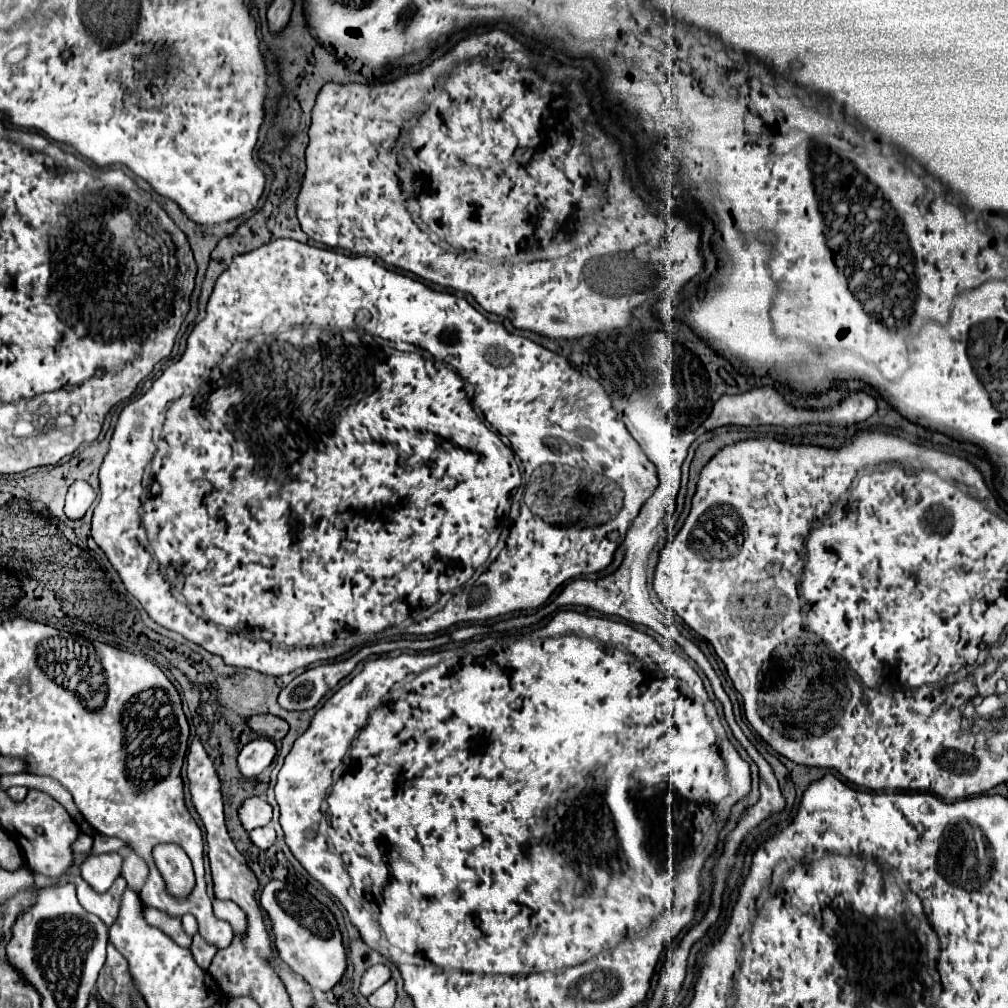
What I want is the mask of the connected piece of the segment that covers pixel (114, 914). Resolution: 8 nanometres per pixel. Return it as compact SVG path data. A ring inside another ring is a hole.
M62 876L60 878L60 884L62 882L68 882L72 880L76 886L78 886L78 902L84 906L86 912L90 914L96 914L100 920L104 920L106 926L112 926L118 918L118 912L120 912L120 902L122 902L122 894L126 890L126 880L120 876L116 878L116 882L110 886L110 890L106 890L104 894L98 894L94 892L80 876L74 876L74 878L68 878L68 876Z

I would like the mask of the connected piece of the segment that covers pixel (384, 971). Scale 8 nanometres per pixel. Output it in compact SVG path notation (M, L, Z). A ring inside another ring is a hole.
M376 964L372 968L368 968L362 974L362 982L360 982L360 992L364 996L370 996L374 990L378 990L382 984L386 984L386 980L390 980L390 970L384 964Z

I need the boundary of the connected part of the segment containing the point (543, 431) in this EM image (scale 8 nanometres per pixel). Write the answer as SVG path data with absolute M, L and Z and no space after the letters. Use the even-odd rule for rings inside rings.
M272 240L272 242L268 242L268 244L264 244L264 246L260 246L260 248L256 248L256 250L252 250L252 252L246 252L246 254L240 254L240 256L234 256L234 260L232 260L232 264L230 264L230 266L228 266L228 268L226 268L226 270L224 270L224 272L222 272L222 274L220 274L220 276L218 276L218 280L216 280L216 284L214 284L214 290L212 290L212 296L210 296L210 302L208 302L208 306L206 306L206 318L204 318L204 320L202 320L202 322L200 322L200 324L196 324L196 328L194 328L194 330L192 330L192 334L190 334L190 336L188 336L188 346L186 346L186 352L184 352L184 354L182 354L182 358L180 358L180 360L178 360L178 362L174 362L174 364L170 364L170 366L168 366L168 368L166 368L166 370L164 370L164 374L162 374L162 376L160 376L160 378L158 378L158 380L156 380L156 382L154 382L154 384L152 384L152 388L150 388L150 390L148 390L148 392L146 392L146 394L144 394L144 396L142 396L142 398L138 398L138 400L134 400L134 402L130 402L130 404L128 404L128 406L126 406L126 408L124 408L124 410L122 410L122 412L120 412L120 418L118 418L118 422L116 422L116 428L114 428L114 434L112 434L112 440L110 440L110 450L108 450L108 454L106 454L106 456L104 456L104 462L102 462L102 466L100 466L100 472L98 472L98 480L100 480L100 500L98 500L98 504L96 504L96 508L94 508L94 514L92 514L92 530L90 530L90 536L92 536L92 538L94 538L94 542L96 542L96 544L98 544L98 546L100 546L100 548L102 548L102 550L104 550L104 554L106 554L106 558L108 558L108 560L110 560L110 564L112 564L112 566L114 566L114 570L116 570L116 572L118 572L118 574L120 574L120 578L122 578L122 582L124 582L124 586L126 586L126 590L128 590L128 592L130 592L130 594L132 594L132 596L134 596L134 598L136 598L136 600L138 600L138 602L140 602L140 606L142 606L142 608L144 608L144 610L146 610L146 614L148 614L148 616L150 616L150 618L152 618L152 620L154 620L154 622L156 622L156 624L158 624L158 626L162 626L162 628L168 628L168 630L172 630L172 632L178 632L178 634L182 634L182 636L184 636L184 638L186 638L186 640L188 640L188 642L194 642L194 644L198 644L198 646L202 646L202 648L204 648L204 650L206 650L206 652L210 652L210 654L216 654L216 656L220 656L220 658L222 658L222 660L224 660L224 662L226 662L226 664L230 664L230 666L242 666L242 668L250 668L250 670L256 670L256 672L262 672L262 674L268 674L268 676L282 676L282 674L290 674L290 672L294 672L294 670L296 670L296 668L304 668L304 666L308 666L308 664L314 664L314 662L320 662L320 660L332 660L332 658L336 658L336 656L340 656L340 654L346 654L346 652L350 652L350 650L352 650L352 648L358 648L358 646L364 646L364 644L370 644L370 642L376 642L376 640L384 640L384 638L388 638L388 636L390 636L390 634L402 634L402 632L404 632L404 634L418 634L418 636L426 636L426 634L434 634L434 632L440 632L440 630L446 630L446 628L450 628L450 626L454 626L454 624L458 624L458 622L478 622L478 620L490 620L490 618L496 618L496 616L502 616L502 614L508 614L508 612L518 612L518 610L534 610L534 608L538 608L538 606L542 606L542 605L544 605L544 604L545 604L545 603L546 603L546 601L547 601L547 600L548 600L548 599L549 599L549 598L550 598L550 594L552 594L552 592L554 592L554 590L556 590L556 588L558 588L558 586L562 586L562 584L564 584L564 582L568 582L568 580L572 580L572 578L574 578L574 576L584 576L584 574L596 574L596 572L600 572L600 570L604 570L604 568L608 568L608 566L610 566L610 562L612 562L612 558L614 558L614 552L616 552L616 548L618 548L618 546L620 546L620 544L622 544L622 540L624 540L624 536L626 536L626 532L628 532L628 528L630 528L630 524L632 524L632 522L634 522L634 518L636 518L636 516L638 516L638 512L640 512L640 508L642 508L642 506L644 506L644 502L646 502L646 500L648 500L648 498L650 498L650 496L652 496L652 492L654 492L654 490L656 490L656 486L658 486L658 474L656 474L656 468L654 468L654 464L652 464L652 462L650 462L650 460L648 460L648 458L646 458L646 454L644 454L644 452L642 452L642 448L640 448L640 444L638 444L638 442L636 442L636 440L634 440L634 438L632 438L632 434L630 434L630 432L628 432L628 430L626 430L626 424L624 424L624 422L622 422L622 420L620 420L620 418L618 418L618 414L616 414L616 412L614 412L614 408L612 408L612 404L610 404L610 398L608 398L608 394L606 394L606 392L604 392L604 388L602 388L602 386L600 386L600 384L598 384L598 382L596 382L596 380L590 380L590 378L588 378L588 376L582 376L582 374L580 374L580 372L578 372L578 370L576 370L576 368L574 368L574 366L572 366L572 368L570 368L570 362L568 362L568 358L564 358L564 356L560 356L560 354L556 354L556 352L550 352L550 350L546 350L546 348L544 348L544 346L540 346L540 344L538 344L538 354L530 354L530 342L532 342L532 340L530 340L530 338L522 338L522 336L516 336L516 334L510 334L510 332L508 332L508 330L506 330L506 328L504 328L504 326L502 326L502 324L500 324L500 322L492 322L492 320L488 320L488 318L486 318L486 316L484 316L484 314L480 314L480 312L478 312L478 310L476 310L476 308L474 308L474 306L472 306L472 304L470 304L470 302L468 302L468 300L466 300L466 298L460 298L460 296L456 296L456 294L450 294L450 292L436 292L436 290L432 290L432 288L430 288L430 286L426 286L426 284L422 284L422 282L418 282L418 280L414 280L414 278L408 278L408 276L404 276L404 274L400 274L400 273L399 273L399 272L397 272L397 271L394 271L394 270L390 270L390 269L387 269L387 268L385 268L385 267L384 267L384 266L383 266L383 265L382 265L382 264L380 264L380 263L378 263L378 262L374 262L374 260L372 260L372 258L368 258L368 256L354 256L354 258L352 258L352 256L346 256L346 254L344 254L344 253L343 253L343 252L341 252L341 251L336 251L336 250L334 250L334 249L322 249L322 248L316 248L316 246L310 246L310 244L302 244L302 242L296 242L296 240ZM282 326L296 326L296 328L292 328L292 330L288 330L288 332L282 332L282 334L276 334L276 330L280 330L280 328L282 328ZM388 340L392 340L392 342L396 342L396 340L402 340L402 342L410 342L410 344L414 344L414 346L420 346L420 348L426 348L426 350L430 350L430 352L432 352L432 356L434 356L434 358L442 358L442 362L450 362L450 366L454 366L454 370L458 370L458 374L456 374L456 372L454 372L454 370L450 370L450 368L448 368L448 366L446 366L446 364L442 364L442 362L436 362L436 360L434 360L434 358L431 358L431 353L429 353L429 352L428 352L428 351L426 351L426 350L423 350L423 349L419 349L419 348L417 348L417 347L414 347L414 348L415 348L415 350L416 350L416 351L418 351L418 352L400 352L400 350L396 350L396 348L394 348L394 346L392 346L392 344L390 344L390 342L388 342ZM469 382L472 382L472 384L474 384L474 386L476 386L476 402L478 402L478 408L480 408L480 410L482 410L482 414L486 414L486 422L490 422L490 426L494 426L494 430L498 430L498 432L494 432L494 430L490 430L490 426L488 426L488 424L486 424L486 422L466 422L466 416L480 416L480 414L478 414L478 412L476 412L476 410L474 410L474 406L472 406L472 400L470 400L470 398L472 398L472 397L473 397L473 396L474 396L474 390L475 390L475 388L474 388L474 386L473 386L473 385L472 385L472 384L470 384L470 383L469 383ZM500 434L502 434L502 438L506 438L506 440L510 440L510 446L514 446L514 450L518 450L518 458L520 458L520 460L522 460L522 466L523 466L523 468L524 468L524 472L526 472L526 474L532 474L532 470L535 470L535 469L536 469L536 468L538 468L538 466L542 466L542 464L568 464L568 466L576 466L576 465L577 465L577 464L578 464L578 468L584 468L584 470L586 470L586 472L588 472L588 474L592 474L592 472L600 472L600 474L604 474L604 476L606 476L606 478L610 478L610 480L614 480L614 482L616 482L616 484L618 484L618 486L620 486L620 488L622 488L622 492L624 492L624 506L622 506L622 510L620 510L620 514L618 514L618 516L616 516L616 518L614 518L614 520L610 520L610 522L604 522L604 524L600 524L600 526L596 526L596 530L594 530L594 528L592 528L592 530L586 530L586 528L584 528L584 530L562 530L562 528L558 528L558 526L556 526L556 528L554 528L554 526L552 526L552 524L546 524L546 522L544 522L544 520L542 520L542 518L540 518L540 516L536 516L536 514L532 514L532 512L530 512L530 508L528 508L528 506L526 506L526 504L524 504L524 502L522 502L522 508L520 508L520 513L519 513L519 516L518 516L518 518L516 518L516 520L514 520L514 524L512 524L512 528L510 528L510 536L508 536L508 540L506 540L506 548L504 548L504 550L502 550L502 552L500 552L500 556L498 556L498 558L496 558L496 560L494 560L494 562L492 562L492 564L490 564L490 568L488 568L488 570L486 570L486 572L484 572L484 574L480 574L480 578L478 578L478 580L470 580L470 578L472 578L472 576L474 576L474 572L466 572L466 562L468 562L468 558L470 558L470 560L480 560L480 562L476 562L476 568L474 568L474 566L470 566L470 568L472 568L472 570L478 570L478 566L482 566L482 564L484 564L484 562L486 562L486 560L488 560L488 558L490 558L490 552L492 552L492 548L494 548L494 546L496 546L496 544L498 544L498 538L500 538L500 534L502 534L502 528L504 528L504 520L506 520L506 518L508 518L508 514L510 514L510 506L512 506L512 490L514 490L514 488L518 488L518 486L520 486L520 484L522 484L522 474L520 474L520 468L518 468L518 464L516 464L516 460L514 460L514 452L512 452L512 448L510 448L510 446L508 446L508 444L504 444L504 442L502 442L502 440L500 440ZM146 462L150 462L150 466L152 466L152 482L150 482L150 486L148 486L148 488L146 488L146 486L142 486L142 470L144 470L144 468L146 468ZM138 502L142 502L142 504L140 504L140 526L144 526L144 528L146 528L146 536L148 536L148 544L150 544L150 548L152 548L152 554L146 554L146 550L142 550L142 544L140 544L140 542L138 542Z

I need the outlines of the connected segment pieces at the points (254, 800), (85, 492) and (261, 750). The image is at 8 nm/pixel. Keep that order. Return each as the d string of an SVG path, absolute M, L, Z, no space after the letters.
M250 796L242 802L242 806L238 808L238 818L244 826L246 832L266 826L272 820L272 806L262 800L260 796Z
M76 480L66 494L66 506L64 506L64 514L68 516L68 520L78 520L86 514L86 510L90 508L90 504L94 502L96 494L90 488L88 482L84 480Z
M256 738L256 740L248 742L238 754L240 774L246 778L256 778L258 774L262 774L272 764L274 754L276 754L276 748L274 748L272 740Z

